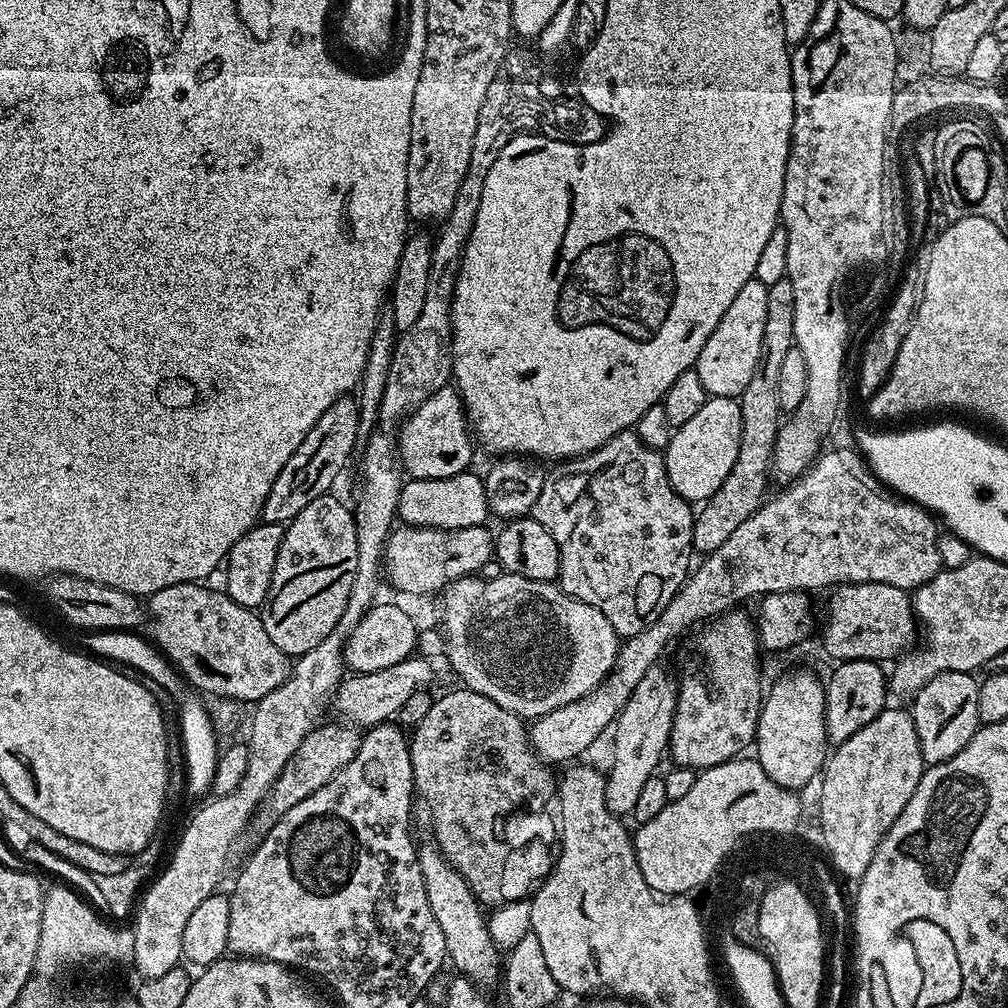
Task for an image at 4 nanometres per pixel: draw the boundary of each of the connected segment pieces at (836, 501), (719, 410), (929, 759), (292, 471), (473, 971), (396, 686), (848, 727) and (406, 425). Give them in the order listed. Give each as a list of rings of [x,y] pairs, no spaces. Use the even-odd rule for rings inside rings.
[[[855,447],[836,448],[833,452],[827,452],[817,456],[812,467],[803,476],[791,481],[785,487],[788,488],[785,492],[765,499],[758,511],[746,518],[746,522],[742,522],[742,526],[738,526],[738,530],[734,530],[734,534],[730,534],[730,538],[726,538],[718,550],[707,553],[701,559],[704,561],[700,569],[698,564],[670,606],[662,610],[660,617],[646,630],[627,637],[621,643],[614,666],[597,688],[566,706],[558,706],[558,710],[550,710],[550,714],[535,717],[527,725],[528,743],[541,760],[550,766],[564,766],[583,757],[592,741],[615,725],[617,716],[626,706],[642,676],[657,665],[659,660],[656,659],[675,636],[696,623],[699,625],[723,616],[725,612],[743,605],[740,603],[751,596],[763,598],[772,592],[803,592],[812,588],[828,590],[841,582],[882,582],[905,590],[915,590],[942,571],[936,545],[938,527],[933,513],[907,498],[901,498],[881,484],[869,468],[867,460]]]
[[[731,396],[711,397],[702,406],[702,410],[698,410],[698,414],[694,414],[694,418],[690,418],[690,422],[686,422],[686,426],[673,431],[668,447],[663,449],[666,474],[672,489],[682,499],[689,502],[703,502],[710,499],[714,490],[718,490],[718,486],[722,486],[722,482],[726,482],[726,474],[730,474],[730,470],[734,466],[734,458],[738,458],[741,434],[742,410],[739,399]]]
[[[943,672],[930,678],[930,682],[911,697],[912,721],[914,730],[918,730],[918,746],[925,765],[941,764],[954,758],[954,754],[958,754],[958,750],[962,750],[982,727],[978,718],[979,689],[980,680],[973,673]]]
[[[345,394],[333,402],[315,422],[313,429],[306,438],[302,440],[298,450],[290,456],[290,461],[286,462],[282,471],[274,480],[270,488],[270,494],[267,495],[266,502],[263,503],[261,512],[261,521],[265,524],[286,524],[299,513],[302,512],[316,497],[320,497],[331,491],[330,486],[335,482],[340,472],[343,470],[346,462],[349,460],[353,448],[357,447],[356,430],[358,428],[358,403],[355,397]]]
[[[421,843],[416,849],[416,857],[422,870],[422,882],[426,886],[426,898],[430,898],[430,910],[434,910],[434,918],[438,918],[438,926],[442,926],[442,935],[446,937],[450,964],[460,971],[457,973],[463,979],[481,990],[489,990],[495,984],[497,987],[502,980],[502,956],[488,934],[485,909],[462,874],[446,862],[435,843]]]
[[[409,658],[398,662],[398,666],[386,666],[386,670],[345,675],[334,693],[334,705],[340,715],[337,717],[364,730],[391,721],[402,710],[410,694],[429,687],[428,683],[432,680],[431,666],[427,659]]]
[[[846,660],[835,665],[832,677],[826,680],[824,689],[824,713],[829,745],[846,742],[862,726],[884,711],[890,700],[890,684],[879,663],[875,660]],[[888,700],[888,701],[887,701]]]
[[[449,386],[438,390],[434,394],[430,394],[430,398],[426,398],[426,402],[422,402],[422,406],[415,408],[411,414],[408,415],[407,420],[400,425],[398,429],[398,455],[403,471],[407,473],[413,480],[429,480],[430,478],[450,478],[451,476],[457,476],[460,472],[469,471],[470,465],[468,464],[472,460],[472,444],[474,448],[474,436],[470,431],[470,425],[468,423],[468,417],[464,415],[464,403],[460,401],[460,394],[456,391],[455,387]]]

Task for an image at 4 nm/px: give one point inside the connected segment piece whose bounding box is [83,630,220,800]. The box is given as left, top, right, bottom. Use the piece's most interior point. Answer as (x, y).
(126, 648)

